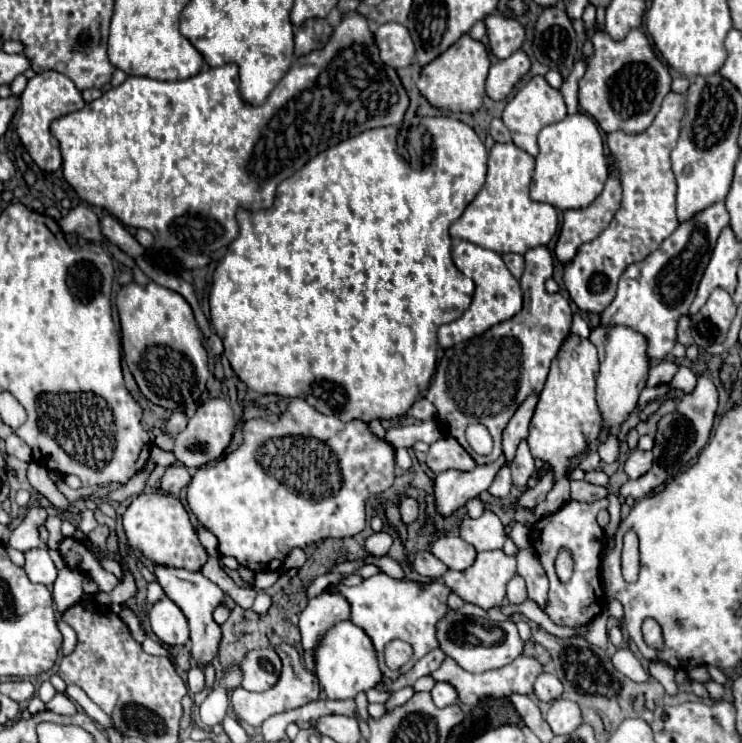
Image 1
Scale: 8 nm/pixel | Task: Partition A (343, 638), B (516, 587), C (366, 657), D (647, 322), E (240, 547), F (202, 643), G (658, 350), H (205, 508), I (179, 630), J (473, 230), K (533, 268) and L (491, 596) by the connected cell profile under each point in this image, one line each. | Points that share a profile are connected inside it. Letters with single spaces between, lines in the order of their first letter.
A C
B
D G
E H
F
I
J
K
L

